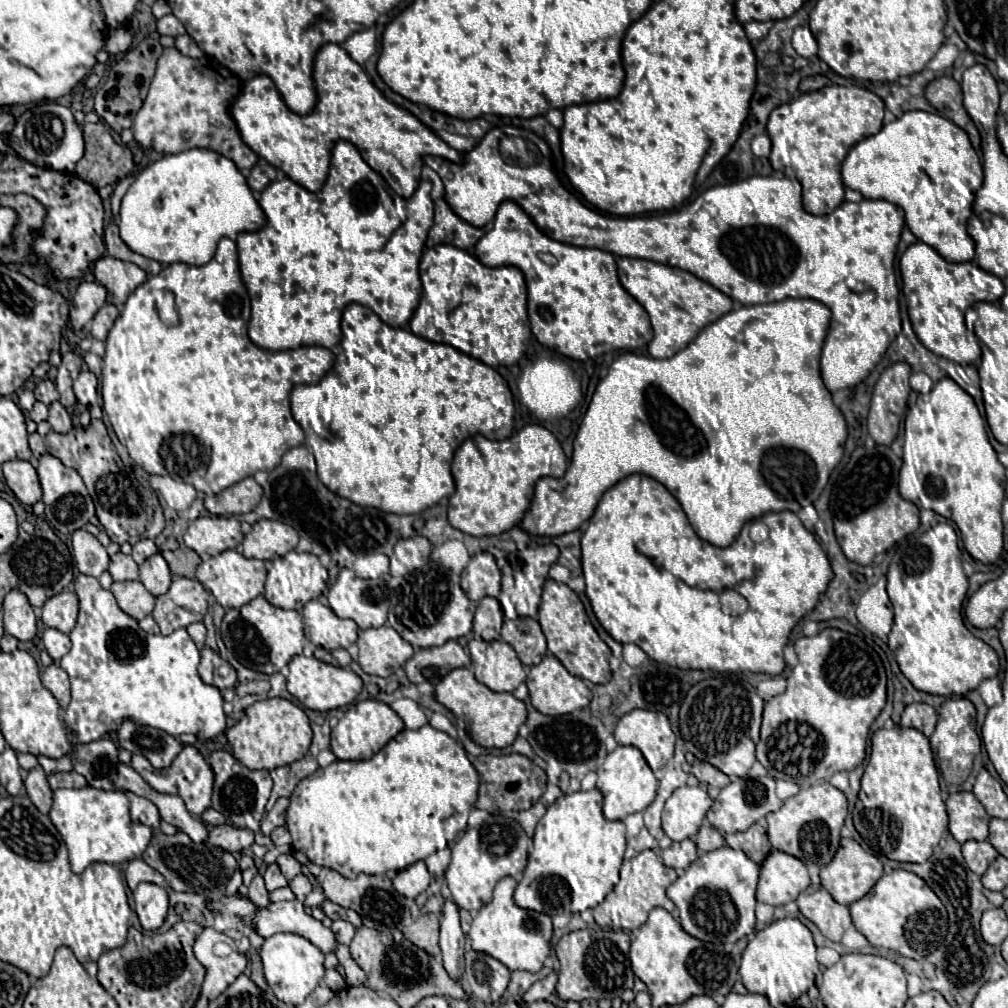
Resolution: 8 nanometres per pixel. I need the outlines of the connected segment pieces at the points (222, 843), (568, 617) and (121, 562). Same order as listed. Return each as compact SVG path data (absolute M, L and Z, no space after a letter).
M231 824L211 826L207 842L217 848L223 848L227 852L241 852L253 844L253 832L235 828Z
M547 580L543 586L543 602L539 606L539 624L547 638L549 652L577 678L591 680L593 684L607 684L611 680L609 668L609 646L599 638L593 624L589 622L585 608L577 594L555 580Z
M117 552L115 556L111 556L111 564L109 564L109 574L113 576L115 582L125 582L125 580L137 580L137 564L131 556Z

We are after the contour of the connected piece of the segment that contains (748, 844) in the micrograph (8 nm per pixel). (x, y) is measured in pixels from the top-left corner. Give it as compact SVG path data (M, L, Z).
M766 816L755 824L751 825L744 832L735 832L724 834L725 842L733 849L743 850L749 858L760 864L772 851L771 844L768 840Z

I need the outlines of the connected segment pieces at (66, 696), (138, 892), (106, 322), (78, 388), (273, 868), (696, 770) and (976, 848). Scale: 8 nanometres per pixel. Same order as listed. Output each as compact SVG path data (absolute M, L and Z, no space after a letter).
M57 664L47 666L41 672L41 682L43 682L43 686L47 690L51 690L51 694L57 698L57 702L59 702L61 708L67 708L69 706L69 700L71 700L69 676L67 676L67 672L61 666L57 666Z
M139 884L133 892L135 912L143 930L157 930L167 916L167 890L157 884Z
M105 304L93 318L93 328L91 328L91 336L97 340L105 340L109 328L113 326L115 318L119 316L117 308L113 304Z
M83 370L79 374L79 378L73 384L73 390L81 406L87 408L91 404L97 404L97 378L89 370Z
M269 864L267 870L265 870L265 876L263 876L263 878L265 878L265 888L267 888L269 892L287 886L287 878L279 872L277 864Z
M695 762L693 766L691 766L691 772L697 776L697 780L701 782L701 786L715 786L715 788L725 788L727 784L729 784L729 778L721 772L721 770L717 770L717 768L713 768L711 764L705 764L705 762Z
M969 840L969 842L963 844L963 858L965 858L967 866L975 874L981 876L987 870L987 866L997 858L997 850L989 842Z

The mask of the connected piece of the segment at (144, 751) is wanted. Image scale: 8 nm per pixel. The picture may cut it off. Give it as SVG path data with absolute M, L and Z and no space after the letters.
M125 720L119 728L119 744L121 748L145 756L153 768L169 768L173 764L177 752L181 752L183 744L169 736L167 732L161 732L157 728L149 726L139 726L131 720Z

